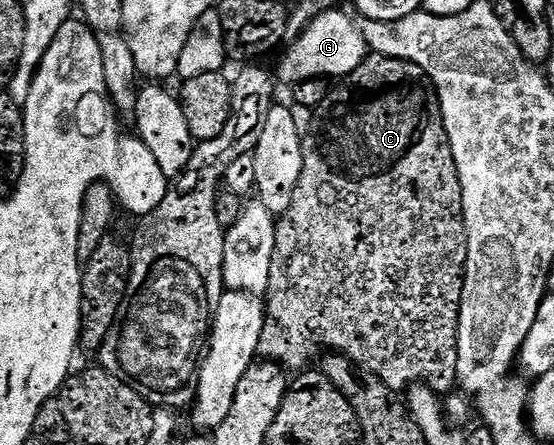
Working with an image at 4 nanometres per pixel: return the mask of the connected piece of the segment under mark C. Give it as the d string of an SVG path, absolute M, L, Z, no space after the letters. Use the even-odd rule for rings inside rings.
M375 53L365 55L362 65L358 65L358 69L343 76L337 83L340 84L337 87L335 84L329 90L322 105L315 107L313 123L302 136L302 173L298 177L290 209L279 216L276 224L274 257L270 261L270 285L263 300L264 328L260 338L259 358L269 363L279 363L285 369L304 369L309 366L308 358L319 347L328 347L324 349L342 354L362 370L377 375L391 391L404 393L413 385L423 385L441 397L447 396L457 386L458 329L468 256L468 234L464 224L462 185L454 165L454 153L446 133L440 99L436 96L436 86L418 65L405 59Z

